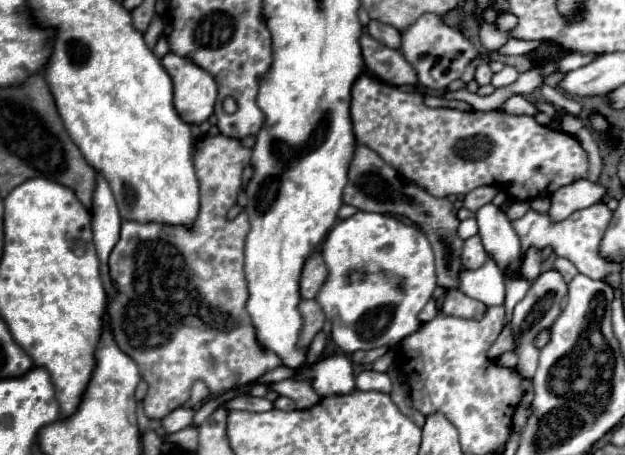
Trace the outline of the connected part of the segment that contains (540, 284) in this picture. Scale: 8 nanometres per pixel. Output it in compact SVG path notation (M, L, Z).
M550 269L550 271L540 273L540 277L532 281L532 287L530 287L528 295L514 307L514 315L512 315L512 329L514 329L514 335L516 335L516 349L514 351L518 355L518 371L526 379L532 379L534 371L538 367L538 353L540 351L532 345L532 339L540 329L550 327L558 319L558 315L562 311L560 303L566 297L566 293L568 293L568 283L560 275L560 271Z

